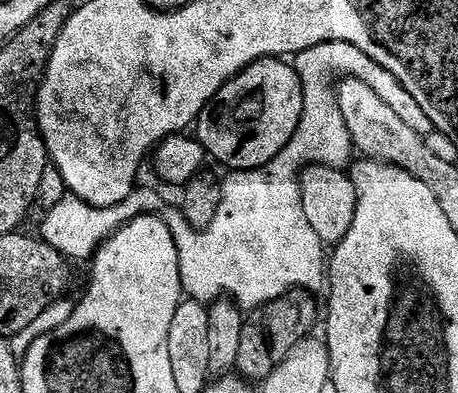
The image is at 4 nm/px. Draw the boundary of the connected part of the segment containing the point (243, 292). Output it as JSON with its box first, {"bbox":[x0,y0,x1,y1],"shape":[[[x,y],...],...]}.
{"bbox":[165,42,432,312],"shape":[[[322,42],[294,55],[293,65],[303,89],[303,111],[289,144],[285,144],[269,164],[256,170],[237,170],[222,179],[221,208],[217,208],[217,216],[213,216],[213,224],[209,224],[207,230],[193,229],[181,212],[166,215],[165,221],[179,253],[183,292],[190,301],[210,304],[226,296],[250,312],[256,306],[285,296],[290,290],[315,288],[311,286],[322,282],[324,285],[325,243],[309,228],[309,220],[305,220],[299,179],[308,166],[338,167],[339,158],[347,163],[352,161],[349,128],[345,128],[337,97],[340,76],[369,84],[409,128],[424,136],[432,133],[429,116],[421,112],[421,104],[405,92],[397,76],[385,72],[381,64],[365,56],[365,52],[353,44]]]}

